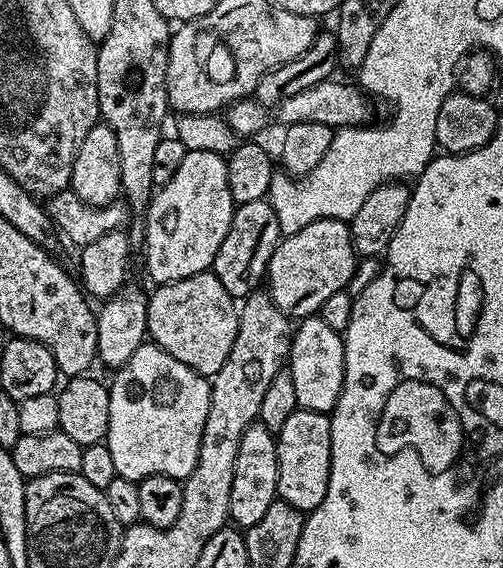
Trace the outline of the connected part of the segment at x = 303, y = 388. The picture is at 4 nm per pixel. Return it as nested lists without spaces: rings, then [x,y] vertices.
[[[310,316],[302,318],[296,323],[293,332],[293,342],[289,345],[289,357],[287,359],[287,368],[291,372],[291,380],[295,380],[295,400],[298,407],[302,410],[314,410],[320,414],[329,414],[334,408],[337,407],[337,401],[341,395],[341,390],[345,387],[345,339],[335,328],[331,328],[319,316]]]

